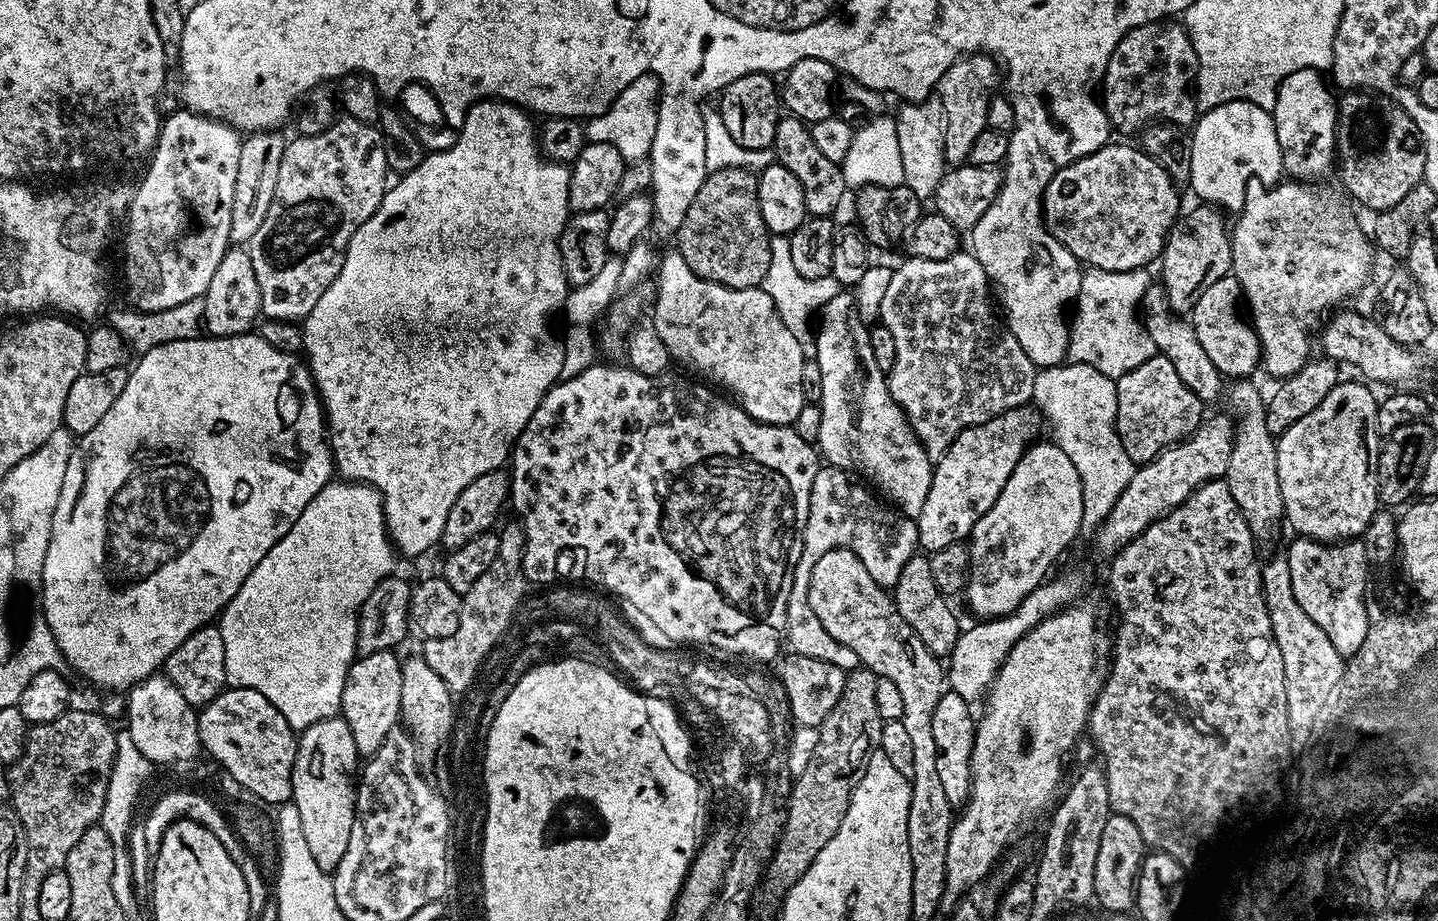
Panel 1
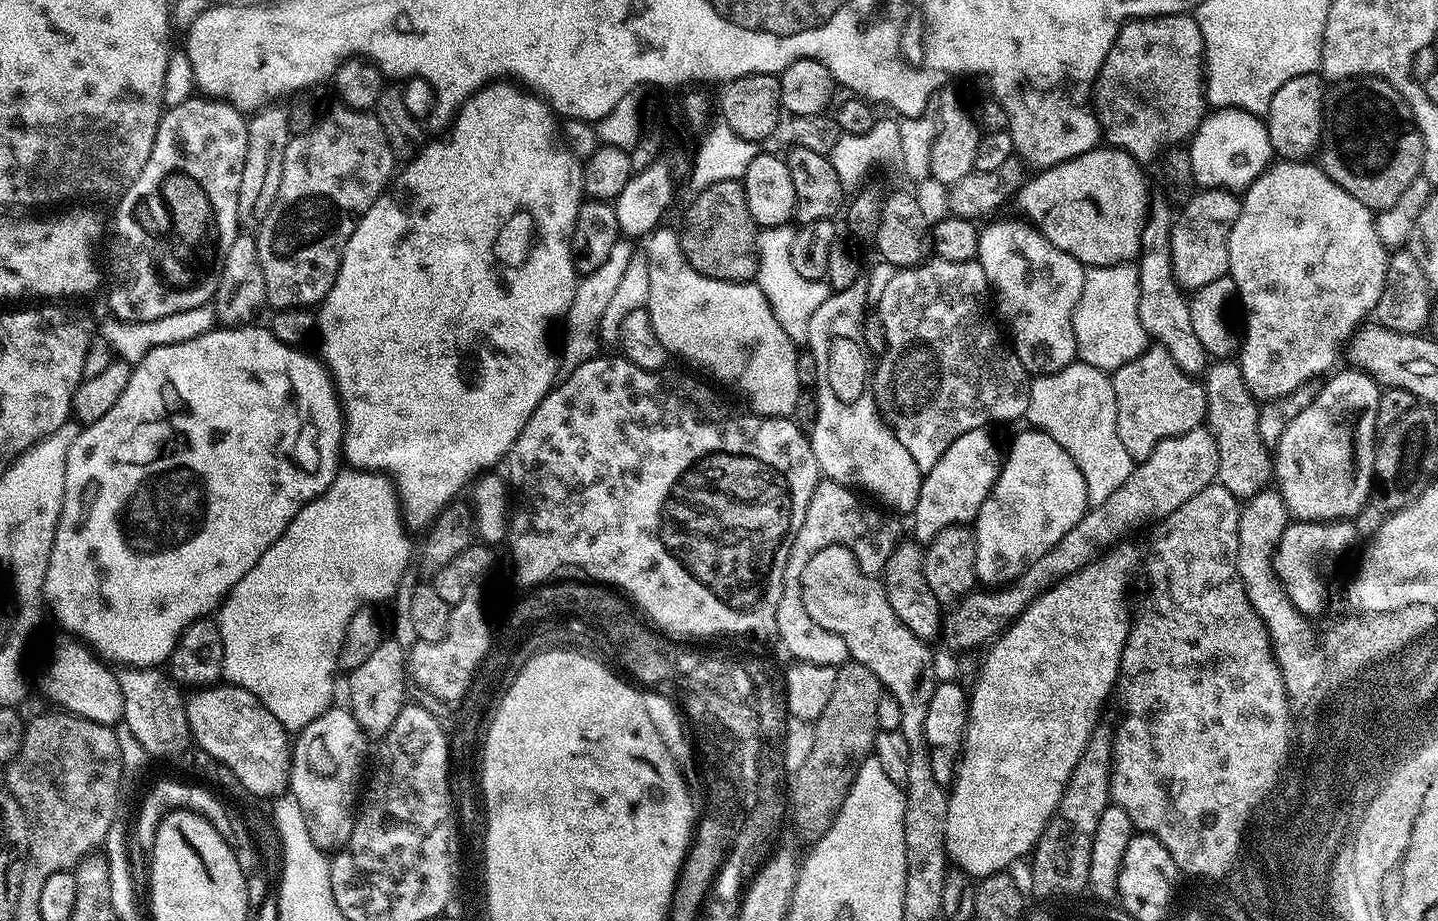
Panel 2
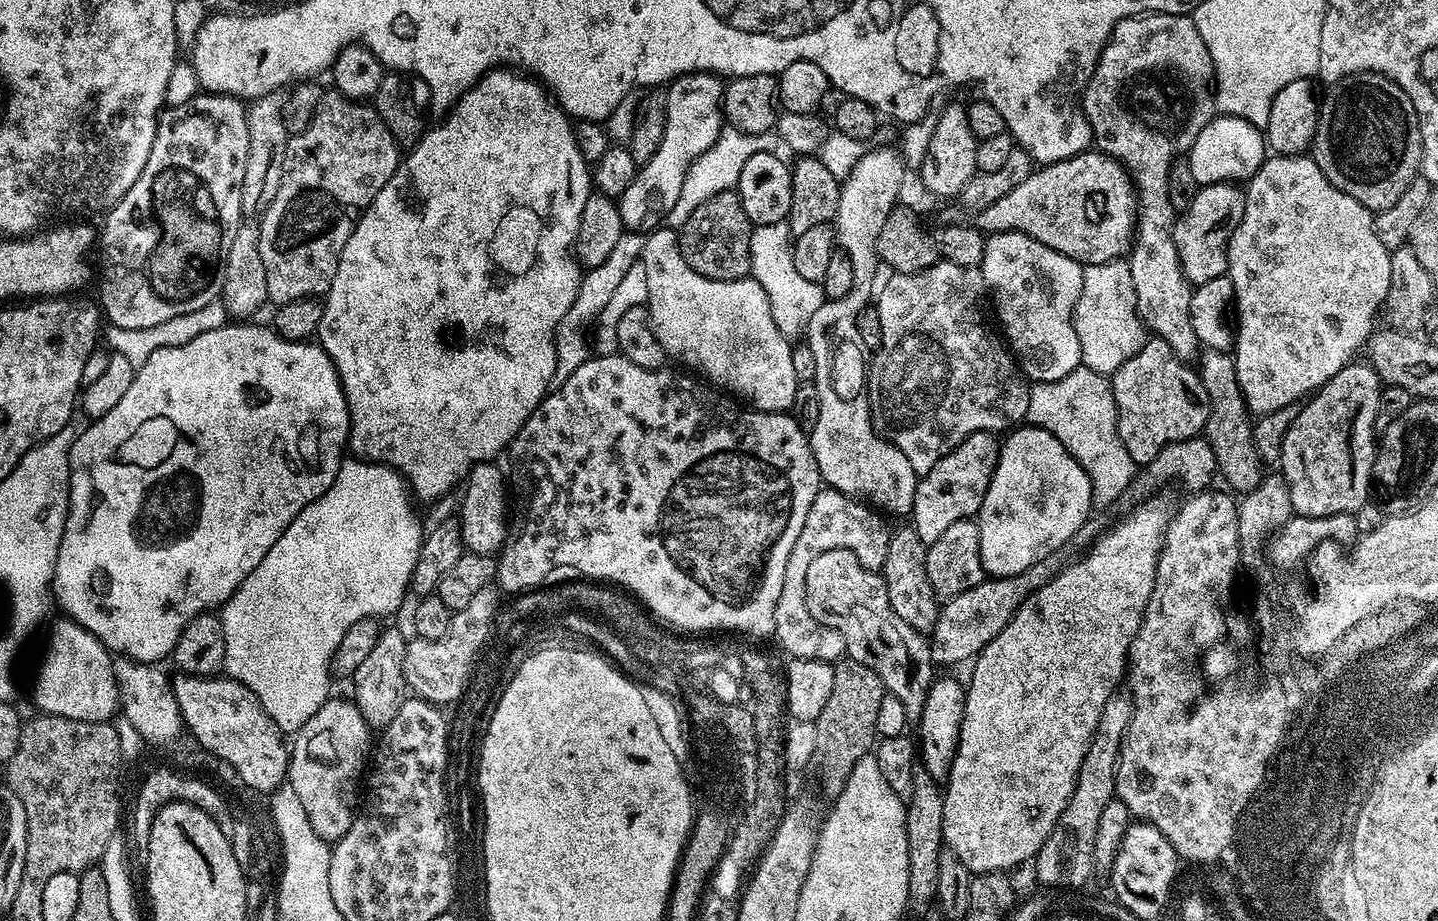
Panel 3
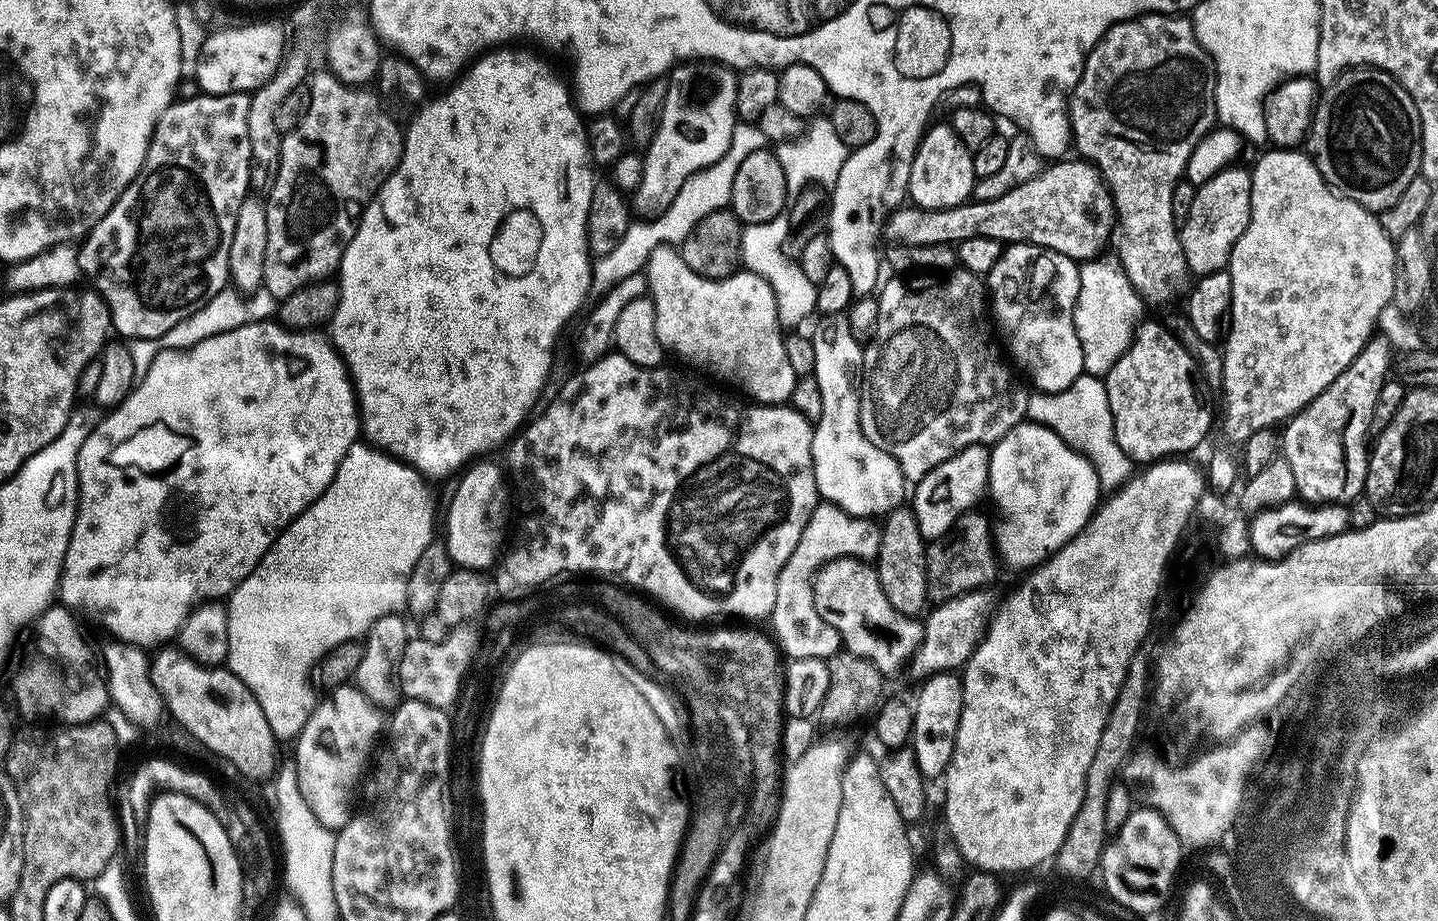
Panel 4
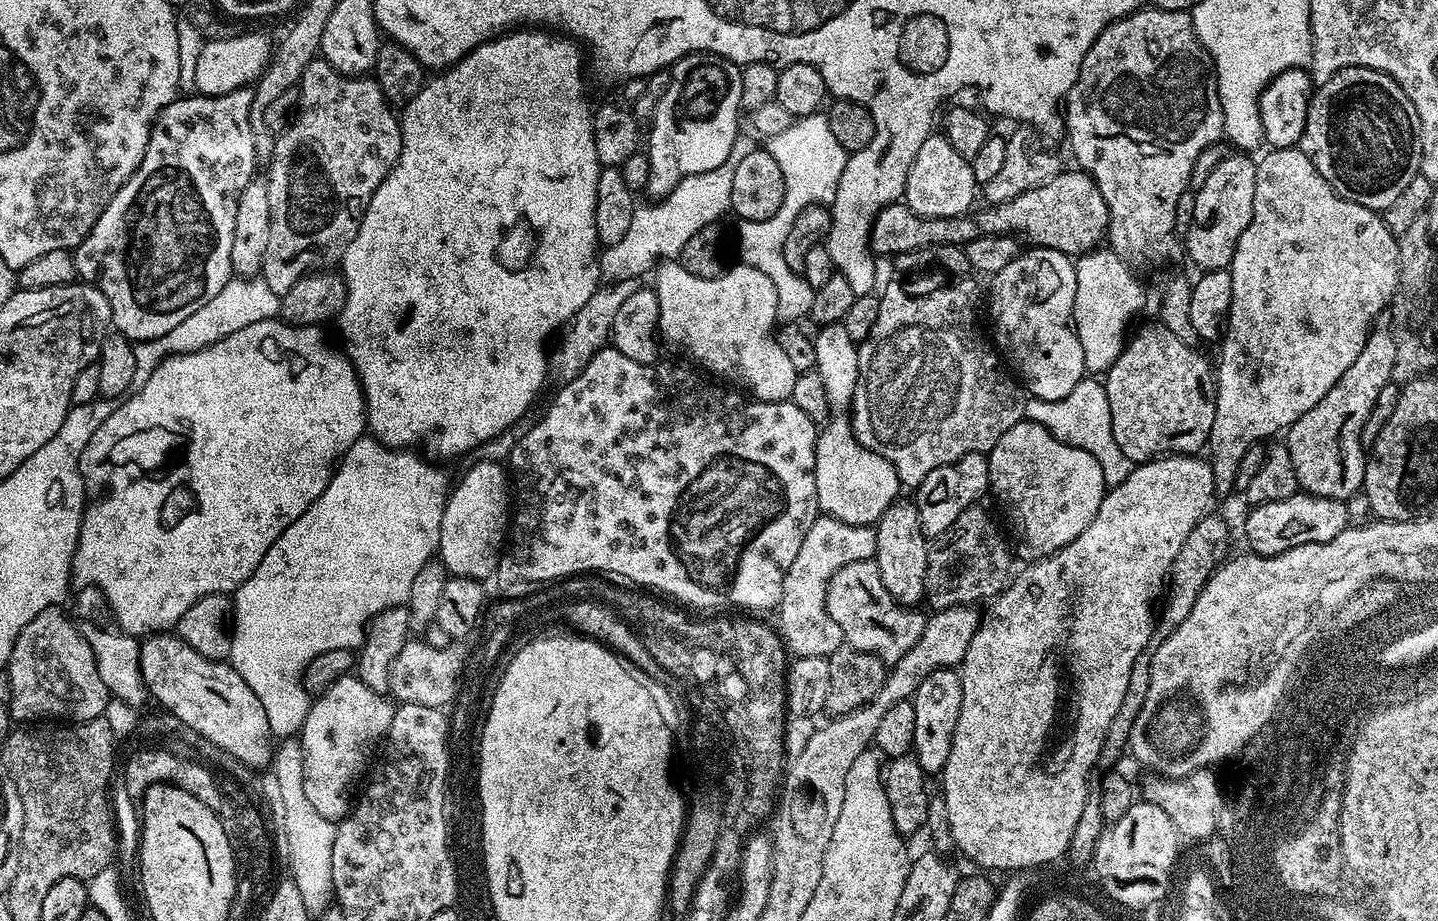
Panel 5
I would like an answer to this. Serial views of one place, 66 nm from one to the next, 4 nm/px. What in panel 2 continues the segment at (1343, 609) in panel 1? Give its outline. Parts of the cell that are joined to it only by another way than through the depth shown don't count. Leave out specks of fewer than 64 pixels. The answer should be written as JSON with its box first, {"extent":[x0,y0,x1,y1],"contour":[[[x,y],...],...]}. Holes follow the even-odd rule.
{"extent":[1276,521,1358,618],"contour":[[[1293,521],[1283,532],[1276,548],[1276,576],[1282,582],[1286,594],[1294,606],[1305,616],[1316,618],[1324,608],[1324,599],[1328,592],[1324,589],[1324,580],[1320,577],[1320,558],[1334,556],[1348,549],[1358,539],[1353,521]]]}

